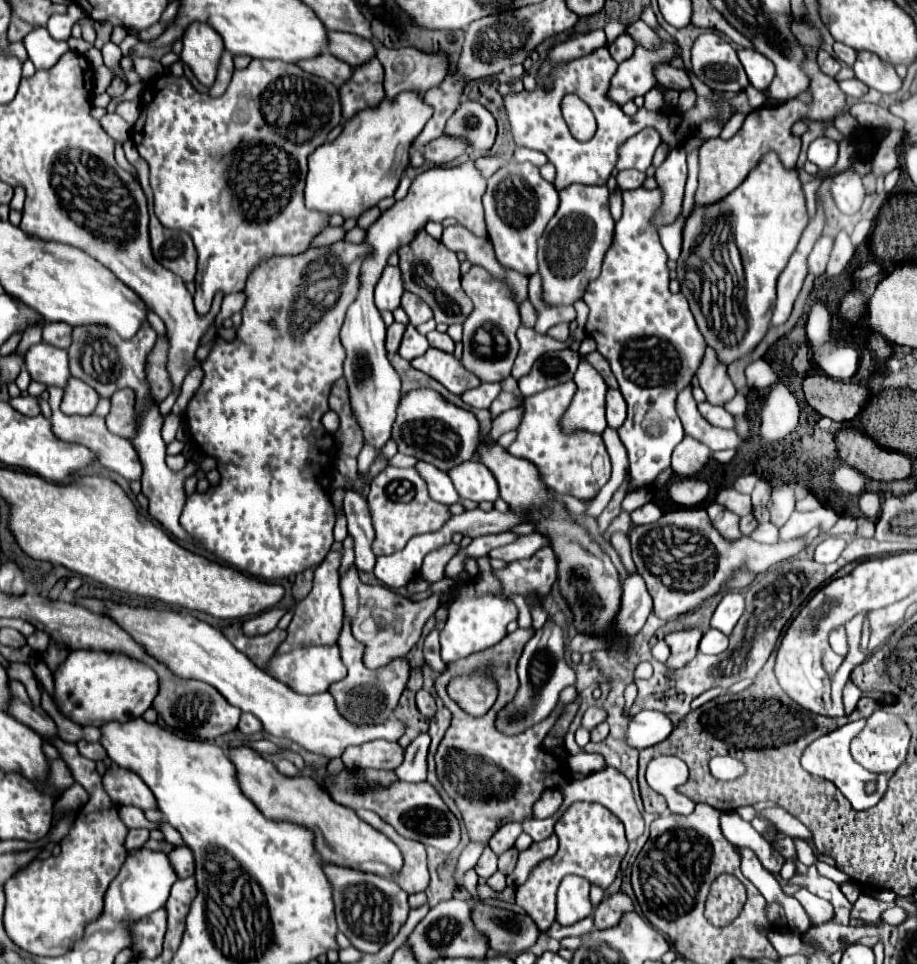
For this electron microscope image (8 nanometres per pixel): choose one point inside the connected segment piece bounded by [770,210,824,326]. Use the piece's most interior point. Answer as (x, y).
(790, 281)

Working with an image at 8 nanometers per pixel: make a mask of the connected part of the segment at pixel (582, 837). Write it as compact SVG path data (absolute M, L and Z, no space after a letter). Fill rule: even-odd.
M576 802L558 820L556 836L560 840L560 848L552 858L542 860L528 876L528 880L516 888L516 904L538 924L542 932L546 932L552 922L556 922L556 892L564 876L574 874L586 878L590 884L608 890L616 880L620 864L626 856L628 842L624 836L622 822L610 814L602 804L592 802Z

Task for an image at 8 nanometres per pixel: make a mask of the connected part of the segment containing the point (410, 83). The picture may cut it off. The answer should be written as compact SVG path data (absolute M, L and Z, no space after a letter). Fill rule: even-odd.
M374 40L374 42L378 44L378 60L384 66L384 92L386 92L386 100L390 100L390 102L394 102L394 98L400 92L426 94L430 88L436 88L448 72L446 58L430 58L428 54L418 54L418 50L414 50L414 48L390 50L390 48L384 48L378 40Z

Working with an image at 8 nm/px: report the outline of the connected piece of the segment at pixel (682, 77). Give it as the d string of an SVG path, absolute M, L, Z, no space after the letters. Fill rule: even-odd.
M670 64L666 66L658 66L658 70L654 70L656 78L658 78L658 84L666 86L666 88L672 88L672 90L690 90L692 88L692 82L690 82L690 76L686 74L686 70L678 70Z

